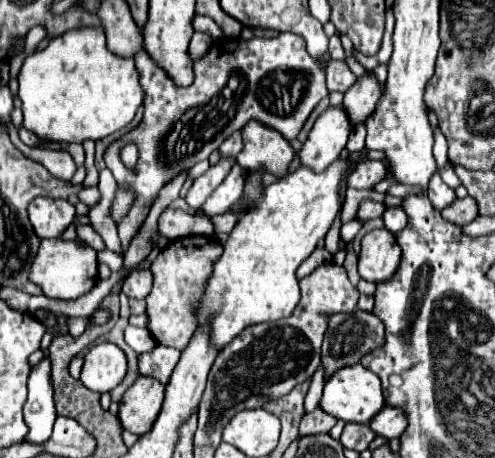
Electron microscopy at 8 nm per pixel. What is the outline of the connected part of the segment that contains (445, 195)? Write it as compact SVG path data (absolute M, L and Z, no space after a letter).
M436 172L432 178L430 178L430 184L428 184L428 198L432 202L432 206L436 206L438 210L444 210L444 206L448 206L450 202L456 200L456 194L452 188L448 188L440 174Z

